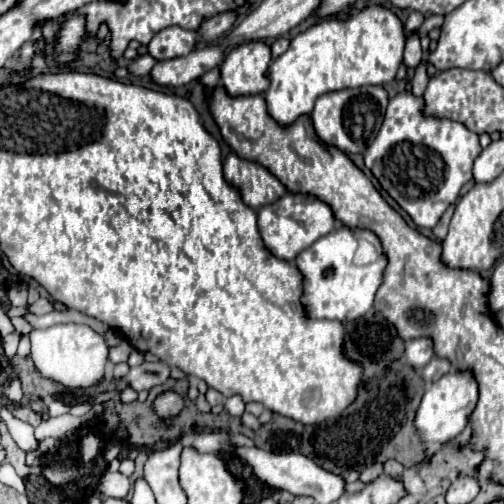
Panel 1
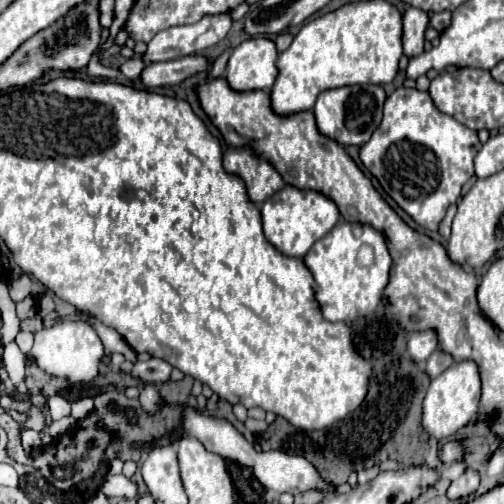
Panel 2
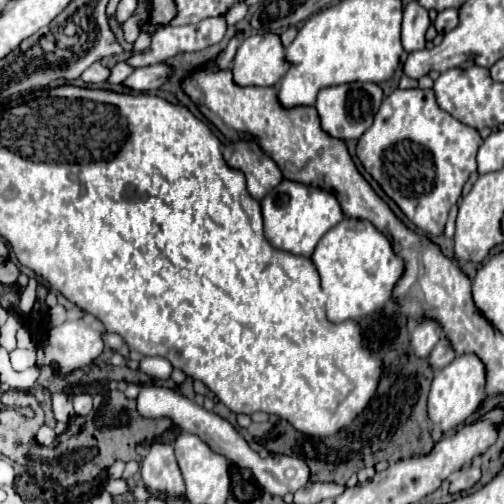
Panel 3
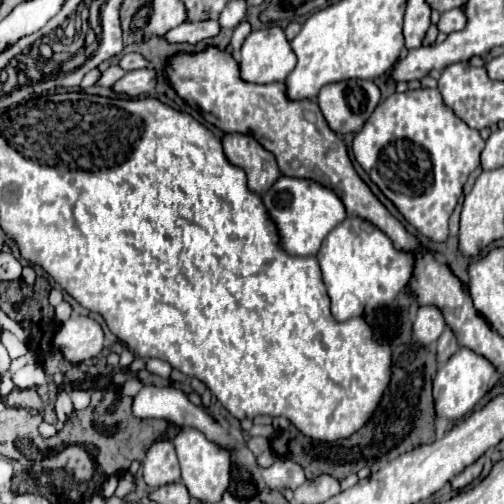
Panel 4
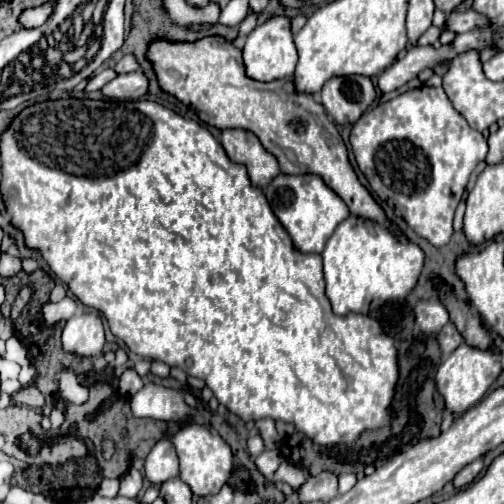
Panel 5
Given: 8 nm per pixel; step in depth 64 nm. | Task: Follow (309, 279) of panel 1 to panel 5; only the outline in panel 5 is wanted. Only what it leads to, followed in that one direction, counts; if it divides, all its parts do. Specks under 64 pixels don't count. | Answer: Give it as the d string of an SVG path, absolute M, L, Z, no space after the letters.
M350 216L328 238L322 252L326 296L334 314L364 312L379 308L390 300L404 300L420 280L424 270L424 250L408 240L394 236L372 220Z

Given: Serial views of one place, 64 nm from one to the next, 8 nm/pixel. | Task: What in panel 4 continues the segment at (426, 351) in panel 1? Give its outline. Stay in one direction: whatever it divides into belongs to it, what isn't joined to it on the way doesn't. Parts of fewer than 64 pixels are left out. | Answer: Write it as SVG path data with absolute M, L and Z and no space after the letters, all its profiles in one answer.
M436 306L418 308L416 320L414 320L414 336L420 344L432 346L440 338L444 326L446 326L446 320L444 320L440 308L436 308Z

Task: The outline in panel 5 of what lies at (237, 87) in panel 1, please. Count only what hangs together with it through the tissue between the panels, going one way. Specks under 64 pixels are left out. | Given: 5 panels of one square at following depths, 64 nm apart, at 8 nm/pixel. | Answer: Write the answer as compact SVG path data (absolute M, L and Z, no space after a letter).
M274 16L270 20L266 20L264 24L256 26L246 36L246 44L244 44L242 52L244 52L246 74L250 78L260 80L260 82L270 82L270 80L278 80L278 78L292 78L294 70L296 70L296 62L298 62L298 52L294 46L290 18L288 16Z

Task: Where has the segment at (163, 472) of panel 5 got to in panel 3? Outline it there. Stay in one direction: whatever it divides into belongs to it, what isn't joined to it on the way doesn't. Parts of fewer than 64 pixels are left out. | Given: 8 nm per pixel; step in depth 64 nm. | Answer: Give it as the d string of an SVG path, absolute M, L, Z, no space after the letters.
M152 444L140 462L140 472L150 492L166 492L170 496L180 496L184 492L184 480L176 464L172 444Z

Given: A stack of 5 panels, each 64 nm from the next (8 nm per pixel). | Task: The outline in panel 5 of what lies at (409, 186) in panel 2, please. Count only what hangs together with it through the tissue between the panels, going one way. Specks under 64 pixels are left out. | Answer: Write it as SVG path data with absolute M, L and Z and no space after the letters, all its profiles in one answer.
M420 86L396 96L390 102L370 108L354 126L350 134L350 146L358 168L366 176L370 188L384 200L398 218L402 218L418 236L426 238L434 246L446 246L452 238L452 220L458 202L466 190L468 178L480 160L488 154L486 138L468 126L468 122L456 112L442 88Z

